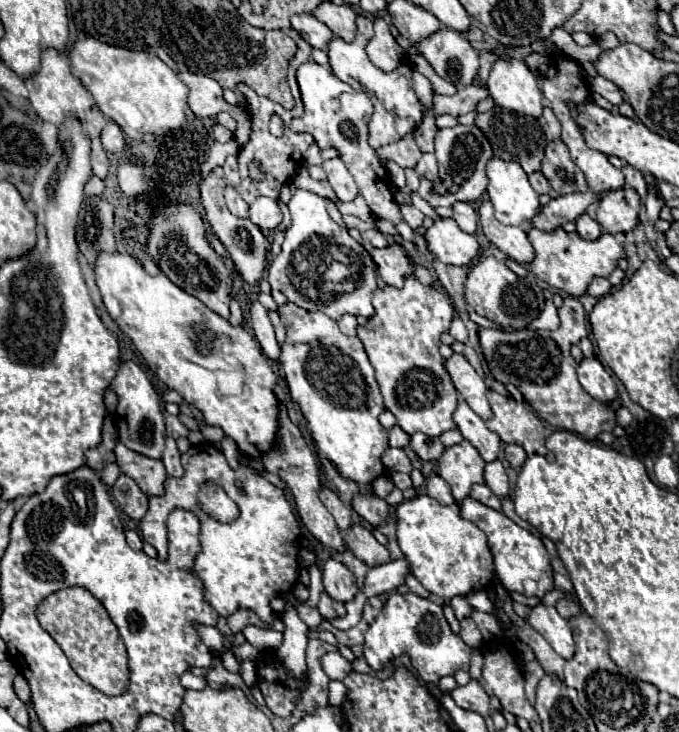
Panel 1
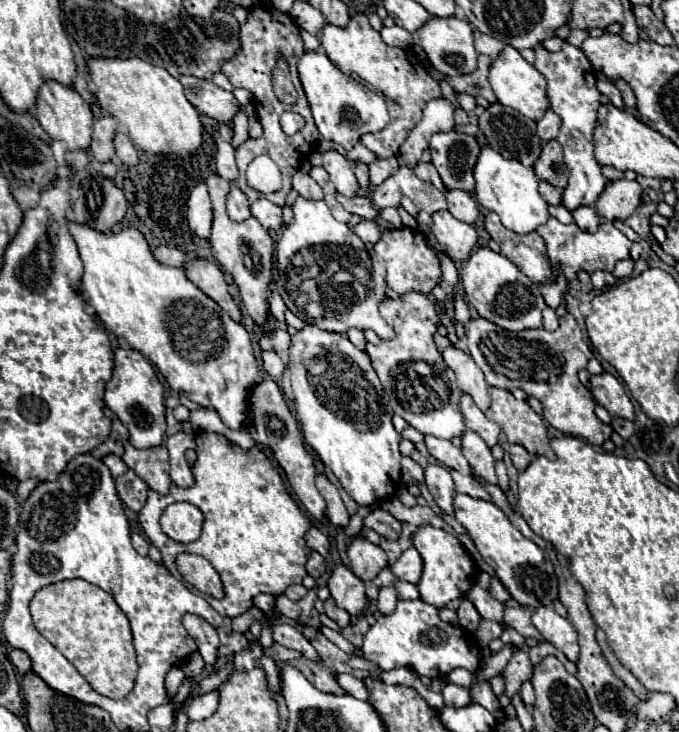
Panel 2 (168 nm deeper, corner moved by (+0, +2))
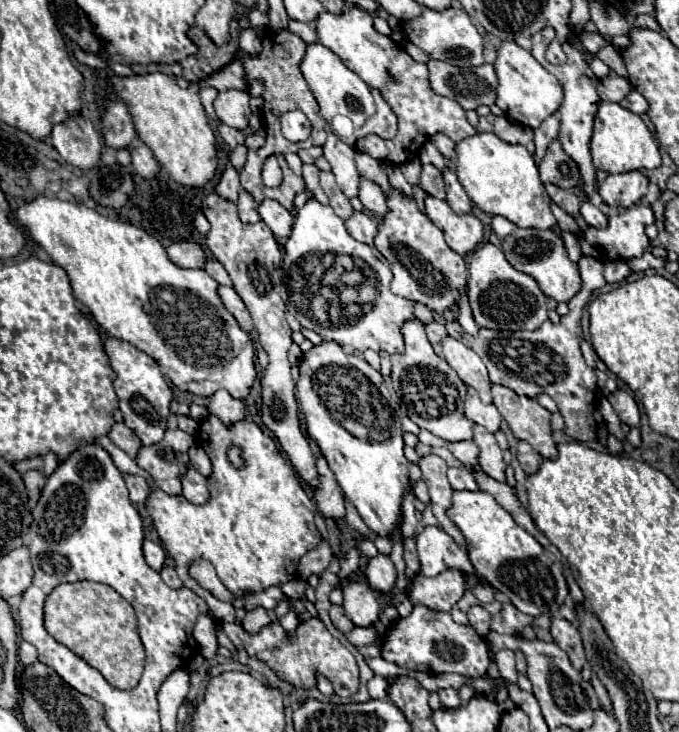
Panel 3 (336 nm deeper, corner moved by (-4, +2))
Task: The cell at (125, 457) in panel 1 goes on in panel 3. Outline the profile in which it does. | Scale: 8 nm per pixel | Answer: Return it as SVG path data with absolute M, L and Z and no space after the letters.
M178 428L166 430L166 436L162 442L154 446L142 446L138 452L138 466L144 468L156 482L160 490L164 490L170 496L182 494L182 462L184 472L190 466L188 448L194 444L194 438Z

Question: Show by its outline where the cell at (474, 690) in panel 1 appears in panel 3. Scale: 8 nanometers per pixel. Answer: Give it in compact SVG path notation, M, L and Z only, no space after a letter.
M454 688L438 690L438 696L440 696L440 702L444 708L458 708L460 706L460 698L458 698L458 692Z

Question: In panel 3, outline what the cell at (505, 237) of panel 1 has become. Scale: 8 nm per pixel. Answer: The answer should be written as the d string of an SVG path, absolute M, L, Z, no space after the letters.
M502 216L492 218L492 230L500 238L506 260L514 268L518 268L520 272L526 272L528 276L532 276L538 282L540 290L548 298L554 298L556 302L568 302L574 294L580 292L582 278L580 278L580 272L578 272L578 264L570 262L570 258L566 254L564 240L554 230L518 228L516 224L512 224L510 220L506 220Z

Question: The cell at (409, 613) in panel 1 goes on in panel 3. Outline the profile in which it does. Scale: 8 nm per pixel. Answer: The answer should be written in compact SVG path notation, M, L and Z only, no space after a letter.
M414 606L408 618L400 618L394 628L386 632L382 644L382 658L404 666L408 670L426 674L464 674L464 676L486 676L488 670L488 642L474 632L470 626L460 626L448 612L436 612L426 606Z

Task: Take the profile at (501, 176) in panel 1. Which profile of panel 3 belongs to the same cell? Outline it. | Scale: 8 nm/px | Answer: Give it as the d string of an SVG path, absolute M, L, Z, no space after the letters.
M478 132L456 144L454 172L468 192L470 200L486 214L500 214L520 228L548 230L556 224L556 218L548 206L550 198L540 180L538 168L532 156L520 144L508 144L492 132Z

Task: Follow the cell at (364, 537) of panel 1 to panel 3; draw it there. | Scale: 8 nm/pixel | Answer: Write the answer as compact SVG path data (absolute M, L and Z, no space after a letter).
M374 556L368 560L368 568L366 568L366 576L370 582L370 588L382 592L382 594L390 594L396 588L396 578L398 572L392 564L392 560L388 556Z

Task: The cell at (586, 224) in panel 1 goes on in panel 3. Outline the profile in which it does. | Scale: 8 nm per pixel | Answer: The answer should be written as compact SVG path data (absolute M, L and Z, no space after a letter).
M582 202L580 212L582 212L584 220L588 222L588 226L592 226L592 228L606 228L608 218L606 218L606 216L596 208L596 206L592 206L590 202Z

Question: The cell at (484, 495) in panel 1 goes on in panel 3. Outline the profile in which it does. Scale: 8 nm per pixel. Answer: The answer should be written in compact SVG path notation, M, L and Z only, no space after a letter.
M448 468L448 482L454 490L478 490L478 484L464 468Z

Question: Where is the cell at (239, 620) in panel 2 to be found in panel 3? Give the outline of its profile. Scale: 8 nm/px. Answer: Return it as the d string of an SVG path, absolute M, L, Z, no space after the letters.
M254 608L246 614L246 618L242 620L242 628L250 634L256 634L260 628L264 628L266 624L276 622L276 614L272 610L266 608Z

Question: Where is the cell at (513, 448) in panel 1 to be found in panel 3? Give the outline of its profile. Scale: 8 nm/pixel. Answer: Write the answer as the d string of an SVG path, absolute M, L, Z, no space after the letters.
M518 442L518 454L516 456L518 456L518 462L526 474L538 472L538 468L542 464L542 456L528 442Z

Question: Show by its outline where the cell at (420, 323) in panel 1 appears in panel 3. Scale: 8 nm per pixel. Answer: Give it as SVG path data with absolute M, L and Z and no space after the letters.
M408 320L402 326L402 334L406 340L404 354L392 356L392 388L408 406L408 416L420 428L430 430L432 434L440 436L446 442L460 442L472 440L470 420L464 416L464 398L466 398L466 384L458 378L458 374L440 358L434 348L430 346L424 324L420 320Z

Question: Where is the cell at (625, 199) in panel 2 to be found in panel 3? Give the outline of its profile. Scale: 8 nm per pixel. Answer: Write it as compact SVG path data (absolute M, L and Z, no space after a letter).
M640 170L626 174L610 174L598 186L598 194L602 196L602 200L614 208L630 208L638 204L646 192L648 192L648 178Z

